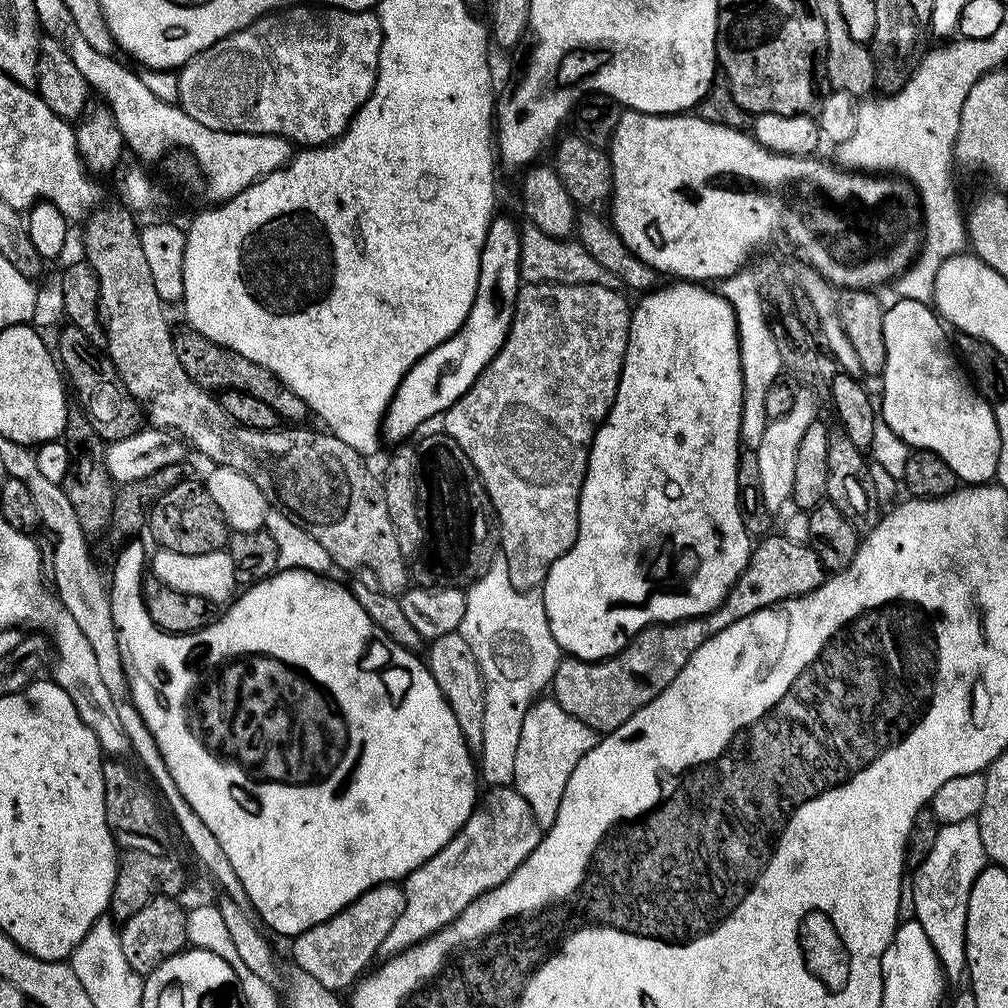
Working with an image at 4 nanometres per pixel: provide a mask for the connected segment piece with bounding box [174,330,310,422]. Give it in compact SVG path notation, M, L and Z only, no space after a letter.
M191 330L183 331L175 333L176 352L180 355L186 374L195 384L209 390L232 389L248 392L254 398L268 403L284 422L304 422L307 421L304 419L309 419L308 404L302 402L302 398L298 398L298 394L287 388L273 372L258 366L258 362L250 362L250 358L242 358L242 354L234 350L223 348L218 342L210 342L210 338L202 334Z

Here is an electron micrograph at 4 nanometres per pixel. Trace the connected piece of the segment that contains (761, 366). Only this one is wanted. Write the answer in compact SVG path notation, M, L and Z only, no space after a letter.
M741 270L737 272L734 276L727 276L725 280L719 281L718 291L720 295L728 299L728 301L730 302L730 306L734 310L734 314L736 315L736 336L740 339L740 369L742 370L742 378L744 379L744 414L740 417L740 439L745 445L747 445L749 449L755 450L762 444L764 432L770 428L769 421L766 419L764 414L764 399L766 398L766 394L768 393L768 391L772 389L772 385L777 383L777 381L781 379L780 374L782 375L782 369L784 367L784 364L782 362L782 356L778 354L777 343L774 342L774 334L772 333L769 313L767 312L768 316L766 313L764 313L764 309L766 309L766 303L759 294L759 286L755 284L751 271Z

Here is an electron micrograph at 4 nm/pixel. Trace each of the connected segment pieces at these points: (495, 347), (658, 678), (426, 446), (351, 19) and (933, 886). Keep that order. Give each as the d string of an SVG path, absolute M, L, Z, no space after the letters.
M497 215L490 222L490 226L486 230L486 242L480 251L480 265L478 266L478 286L474 290L474 302L470 306L470 314L466 318L466 322L462 322L462 326L450 338L446 338L446 342L442 342L438 346L434 346L434 350L427 352L422 358L418 358L418 362L414 362L414 366L404 377L396 392L392 395L392 401L388 403L388 408L384 411L384 419L382 421L382 436L385 441L388 440L392 446L399 445L401 442L407 441L408 436L412 436L427 420L439 417L448 411L453 404L457 404L466 394L466 390L470 390L470 386L474 386L474 382L482 374L482 370L486 370L486 366L498 354L498 350L502 350L502 346L506 342L506 338L510 334L510 326L514 318L514 306L518 302L518 294L522 287L520 278L520 230L521 225L515 224L506 217Z
M784 534L768 536L753 547L744 573L736 579L736 585L730 589L723 604L703 619L643 628L622 651L607 660L561 659L550 685L551 691L556 691L554 699L574 719L581 720L593 730L622 726L638 709L651 702L657 692L676 677L677 672L681 672L694 650L698 650L698 646L713 634L737 624L752 612L779 605L781 600L805 596L823 584L825 579L826 569L820 563L815 547L792 542Z
M437 430L433 436L425 438L421 444L418 444L416 453L420 459L420 474L423 477L420 485L420 499L422 501L422 516L426 521L426 532L428 528L428 549L424 552L424 561L420 565L415 565L414 576L421 580L421 585L434 586L436 584L441 589L451 589L453 586L468 586L480 579L484 575L489 564L492 563L498 552L498 517L495 508L492 507L492 502L489 493L486 491L486 485L480 481L480 475L476 473L476 468L468 460L466 450L462 450L462 446L458 446L458 442L454 442L454 438L450 438L448 433L443 430Z
M289 6L283 10L261 16L250 26L238 30L232 36L222 38L214 46L202 50L197 56L191 56L178 72L178 107L186 114L190 114L190 118L194 118L194 122L202 122L202 126L210 126L210 130L284 136L296 146L331 144L348 129L352 115L363 106L366 98L370 98L370 94L374 90L381 50L382 26L375 11L351 12L345 8L333 8L331 6L325 6L325 8L295 8L295 6Z
M975 819L963 820L957 824L945 824L937 831L935 840L932 841L931 848L927 849L924 861L920 864L920 869L916 872L916 881L912 884L912 904L916 907L914 912L915 919L920 921L922 930L926 930L926 934L930 938L932 948L935 950L937 956L940 958L941 965L948 966L953 964L954 967L963 969L966 964L966 957L964 955L964 927L966 926L966 918L968 917L968 899L970 898L970 890L972 883L976 880L976 875L986 867L986 857L984 854L984 847L982 846L982 838L980 837L980 826Z

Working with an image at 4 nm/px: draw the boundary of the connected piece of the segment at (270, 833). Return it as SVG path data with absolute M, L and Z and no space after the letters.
M122 553L116 560L116 568L124 573L116 580L116 592L114 588L111 593L113 625L118 650L126 654L123 657L124 671L131 685L132 704L140 711L145 726L153 735L165 760L166 770L181 791L182 798L218 840L248 895L251 907L257 912L255 915L260 915L278 935L289 938L303 936L306 930L337 916L367 888L403 881L418 866L438 854L438 850L450 843L463 828L478 804L478 768L473 753L472 756L468 753L469 745L442 690L438 690L438 682L434 682L427 663L407 652L402 645L395 644L392 641L395 639L372 621L355 591L352 593L336 580L327 580L327 575L301 568L286 568L267 580L245 587L234 602L227 605L228 613L221 618L220 624L212 622L198 632L177 634L159 628L150 618L146 600L136 596L132 576L128 573L132 568L131 554Z

